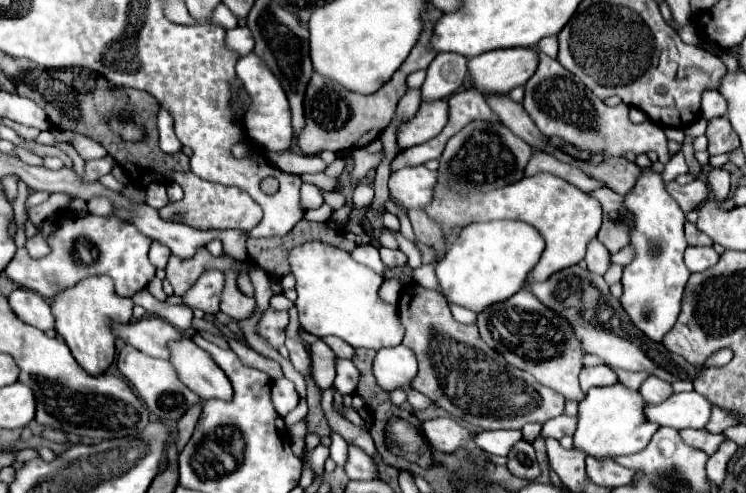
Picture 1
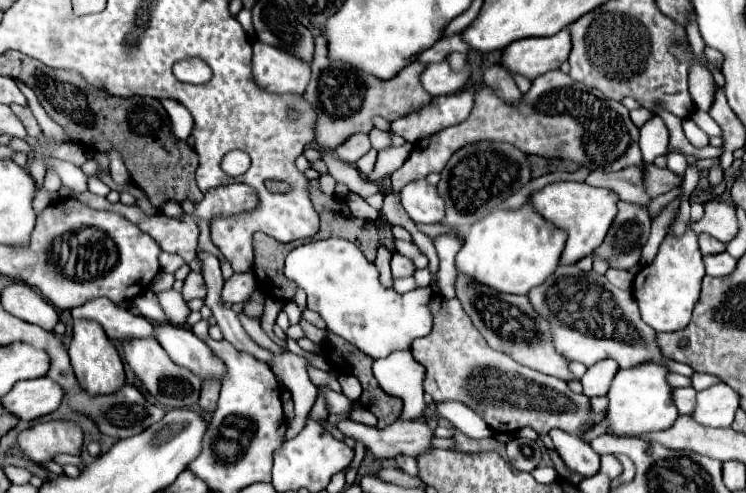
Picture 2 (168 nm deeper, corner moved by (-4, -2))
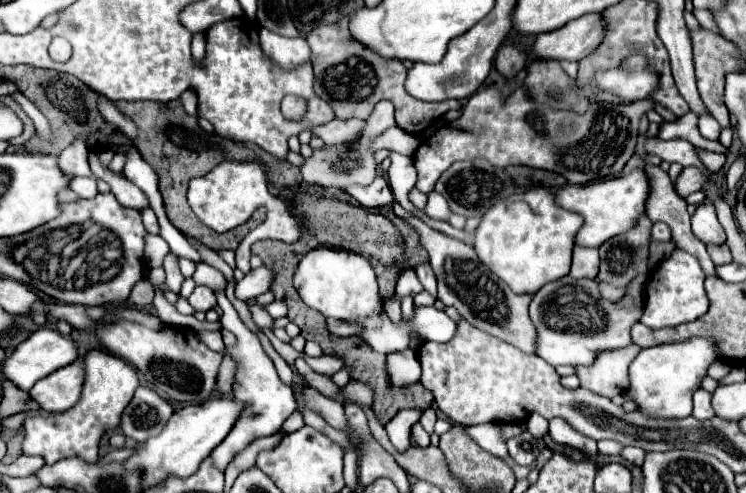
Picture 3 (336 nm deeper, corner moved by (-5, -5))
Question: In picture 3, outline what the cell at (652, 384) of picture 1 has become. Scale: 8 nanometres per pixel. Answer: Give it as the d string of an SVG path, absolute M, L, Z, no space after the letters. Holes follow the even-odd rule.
M696 390L694 392L694 408L692 408L692 416L698 420L708 420L714 416L712 404L710 404L712 394L704 392L704 390Z

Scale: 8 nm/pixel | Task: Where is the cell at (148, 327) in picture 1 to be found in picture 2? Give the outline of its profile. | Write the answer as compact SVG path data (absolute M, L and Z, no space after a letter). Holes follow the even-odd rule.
M93 299L81 307L73 307L71 319L89 319L99 323L109 339L155 337L153 323L149 319L117 307L109 299Z

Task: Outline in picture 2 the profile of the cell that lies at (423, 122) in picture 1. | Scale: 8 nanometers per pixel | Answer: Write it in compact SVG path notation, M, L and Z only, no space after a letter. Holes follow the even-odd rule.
M469 87L461 93L435 97L431 105L415 111L413 115L407 115L405 119L393 121L391 131L407 139L409 143L415 143L425 135L431 135L433 131L441 131L449 125L461 123L471 113L473 93L475 93L475 87Z

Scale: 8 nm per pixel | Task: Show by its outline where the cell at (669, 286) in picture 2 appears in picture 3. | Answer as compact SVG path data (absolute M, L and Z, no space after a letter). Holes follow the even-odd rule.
M674 250L662 266L658 266L650 274L650 282L646 286L646 304L644 304L644 314L640 322L648 328L672 328L684 322L692 322L698 316L702 316L708 310L708 296L704 292L704 278L702 266L698 266L698 258L692 254L686 254L684 250Z

